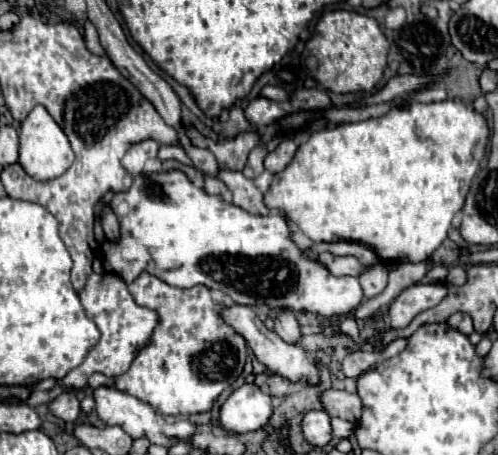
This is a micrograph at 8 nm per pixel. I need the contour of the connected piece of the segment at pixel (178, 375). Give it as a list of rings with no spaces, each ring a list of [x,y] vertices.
[[[141,272],[139,278],[129,284],[129,292],[139,306],[155,310],[159,322],[149,344],[137,352],[125,374],[117,378],[92,374],[88,379],[89,387],[115,386],[161,414],[191,416],[209,412],[217,396],[243,372],[247,358],[245,338],[239,336],[221,316],[225,312],[225,304],[215,302],[207,286],[181,290],[169,286],[157,276],[151,276],[149,272]]]

